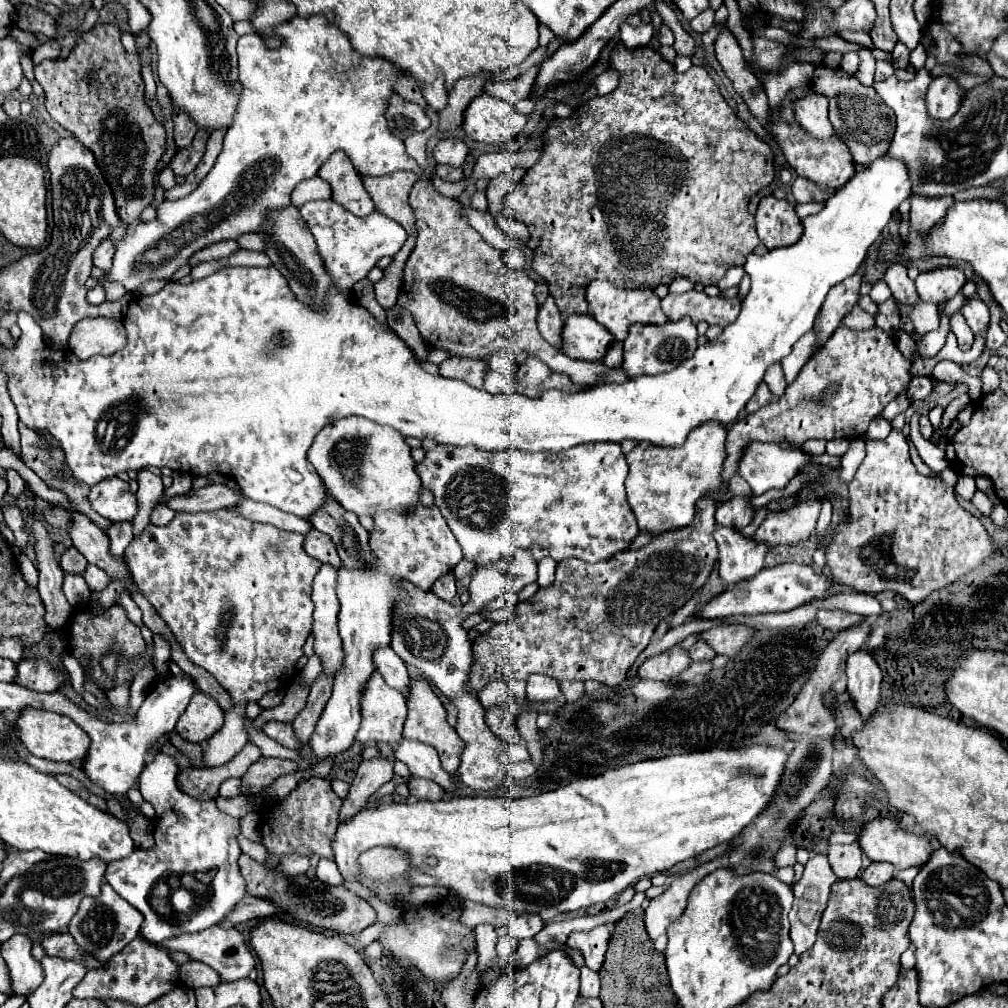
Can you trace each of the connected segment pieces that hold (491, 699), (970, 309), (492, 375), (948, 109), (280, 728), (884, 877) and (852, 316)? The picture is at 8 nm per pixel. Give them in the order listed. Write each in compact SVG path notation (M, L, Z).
M493 677L487 681L487 685L479 691L479 699L483 703L483 707L491 707L491 705L515 705L515 713L519 713L521 705L513 699L511 689L507 685L507 681L503 677Z
M979 297L969 299L961 311L973 333L985 333L989 329L989 307Z
M487 369L487 373L485 373L483 389L485 389L487 393L507 393L507 395L515 391L513 385L511 385L511 383L501 375L501 373L491 371L491 369Z
M943 75L943 77L935 79L927 93L929 113L933 113L933 117L937 117L937 119L949 119L957 111L957 105L961 101L963 93L965 91L953 77Z
M271 721L271 723L265 723L265 725L263 725L263 731L265 731L271 739L275 739L277 743L281 743L283 747L289 747L289 749L295 749L295 751L299 751L299 749L305 747L305 745L297 739L297 735L295 735L291 723L275 723L275 721Z
M879 861L879 863L871 863L871 865L863 871L861 879L863 879L867 885L877 887L877 885L887 883L887 881L893 877L893 871L895 871L893 865L885 863L885 861Z
M857 305L853 311L849 311L849 313L843 317L841 323L843 323L845 327L849 327L849 329L857 329L857 331L861 331L861 329L873 327L873 325L875 325L875 319L873 319L873 315L865 313L865 311Z

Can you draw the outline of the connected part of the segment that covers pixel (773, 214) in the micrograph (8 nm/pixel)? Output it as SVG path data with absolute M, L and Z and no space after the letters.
M773 195L759 201L755 221L759 239L767 249L789 247L803 233L801 219L797 217L795 207L785 199L775 199Z

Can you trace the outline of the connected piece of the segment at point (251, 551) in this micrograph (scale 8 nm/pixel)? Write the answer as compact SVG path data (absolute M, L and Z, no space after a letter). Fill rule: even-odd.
M227 507L205 513L177 513L165 527L147 525L141 537L133 539L125 551L133 581L169 625L183 653L189 661L209 671L237 703L237 707L227 713L227 723L209 739L205 767L227 763L249 741L243 727L245 703L259 701L267 691L295 677L295 663L303 655L305 639L313 627L311 589L321 569L321 561L305 553L303 539L299 533L243 519L233 507Z

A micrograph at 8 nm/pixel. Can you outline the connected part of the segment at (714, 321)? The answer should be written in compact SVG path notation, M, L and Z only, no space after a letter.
M689 291L689 293L669 293L661 299L661 309L669 317L669 321L679 321L681 317L691 317L693 323L705 321L709 325L727 327L733 323L741 311L741 299L733 297L709 297L703 291Z

